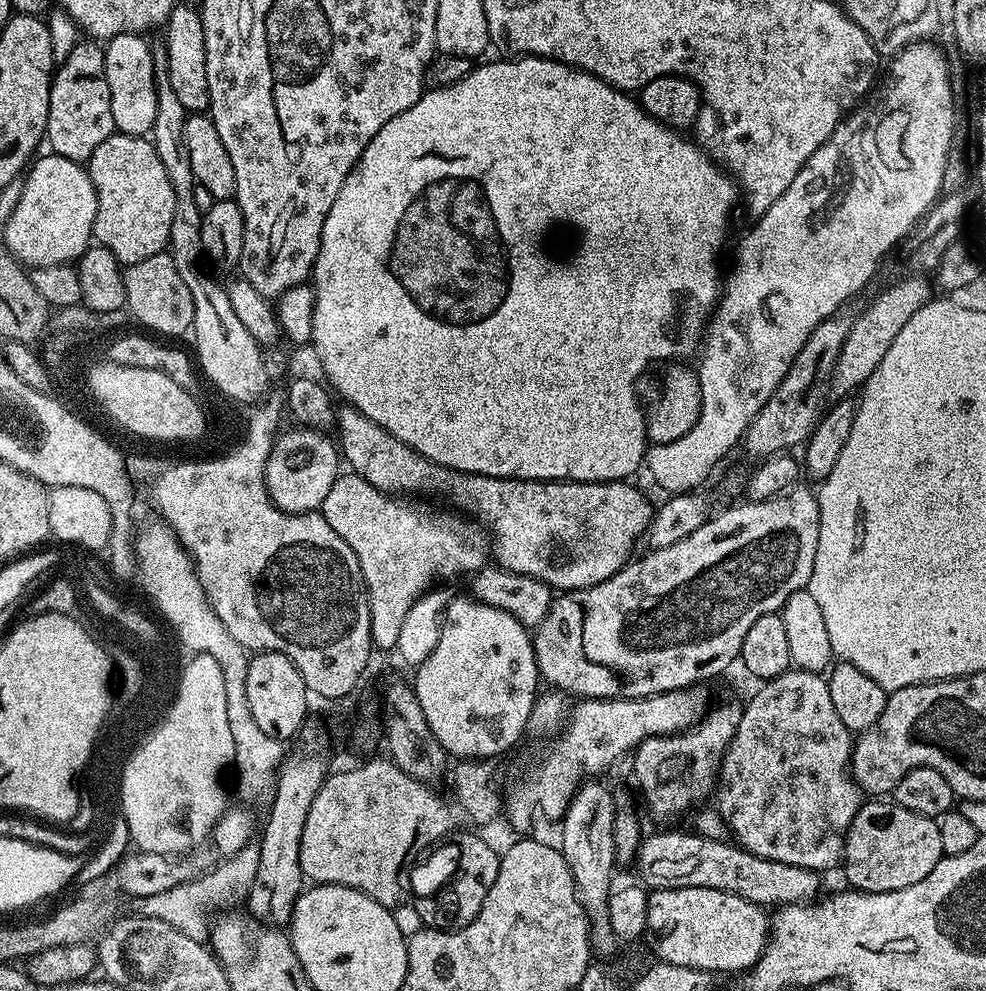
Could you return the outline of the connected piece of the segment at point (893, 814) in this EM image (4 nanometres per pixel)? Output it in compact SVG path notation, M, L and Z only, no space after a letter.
M884 798L869 801L869 804L868 801L861 803L844 839L842 869L845 878L852 883L849 885L862 892L893 892L922 882L945 855L936 820Z

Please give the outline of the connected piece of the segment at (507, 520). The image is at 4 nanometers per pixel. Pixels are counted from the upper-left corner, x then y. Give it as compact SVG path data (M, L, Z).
M340 406L336 408L336 423L334 425L335 435L338 437L338 448L342 453L342 460L345 465L348 464L355 475L360 476L366 482L370 482L374 486L378 486L378 490L389 494L412 494L408 492L429 492L432 496L445 496L452 504L457 504L461 508L459 511L473 512L482 523L488 527L487 535L490 537L490 552L496 555L495 563L499 567L504 568L508 572L518 572L538 578L543 584L547 584L553 590L575 590L578 588L589 588L595 584L601 584L604 580L609 580L613 574L620 571L625 564L633 559L632 547L636 544L636 539L643 537L647 533L648 526L652 522L654 515L653 505L648 505L648 500L632 485L632 482L622 480L608 480L605 484L602 482L578 482L577 480L503 480L502 478L494 478L493 476L475 476L469 472L456 472L452 468L447 468L441 464L428 460L422 454L418 454L410 446L406 446L406 442L402 442L398 438L394 438L394 434L390 434L386 430L382 430L382 426L378 426L374 422L370 422L370 418L366 418L366 414L362 414L357 408L351 406Z

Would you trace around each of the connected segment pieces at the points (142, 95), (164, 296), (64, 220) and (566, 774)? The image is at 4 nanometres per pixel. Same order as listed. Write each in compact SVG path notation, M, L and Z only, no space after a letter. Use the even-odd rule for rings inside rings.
M131 32L107 41L104 48L106 82L110 86L110 114L114 114L116 132L125 136L147 137L151 133L158 109L158 94L155 93L154 60L151 57L152 44L144 41L143 35Z
M167 251L154 254L150 258L142 258L142 262L137 264L127 265L123 269L124 273L124 298L123 303L128 304L128 308L132 311L132 316L140 324L145 324L147 331L152 334L159 334L164 338L172 338L168 336L180 336L189 331L192 326L192 319L194 318L194 301L190 296L189 290L186 290L185 283L178 276L178 271L175 269Z
M41 155L27 169L22 196L2 226L3 246L20 264L32 268L49 268L55 264L79 261L80 255L94 240L92 227L96 217L96 191L87 167L70 158L47 155Z
M700 686L679 688L673 692L640 696L637 700L581 699L577 703L580 705L571 709L552 749L533 768L526 769L509 788L507 785L502 800L503 815L508 815L509 822L520 834L527 833L524 831L539 812L559 821L585 777L592 778L600 774L596 772L606 771L619 756L627 752L629 755L648 736L670 736L699 724L710 708L708 696L702 689Z

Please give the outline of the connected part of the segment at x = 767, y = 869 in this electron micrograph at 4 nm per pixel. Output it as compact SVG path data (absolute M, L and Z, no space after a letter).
M695 830L645 835L636 852L635 866L640 871L639 879L652 890L713 888L733 892L761 906L783 906L811 901L815 897L812 895L819 890L822 879L821 873L813 872L811 868L767 860L728 840L706 838Z

